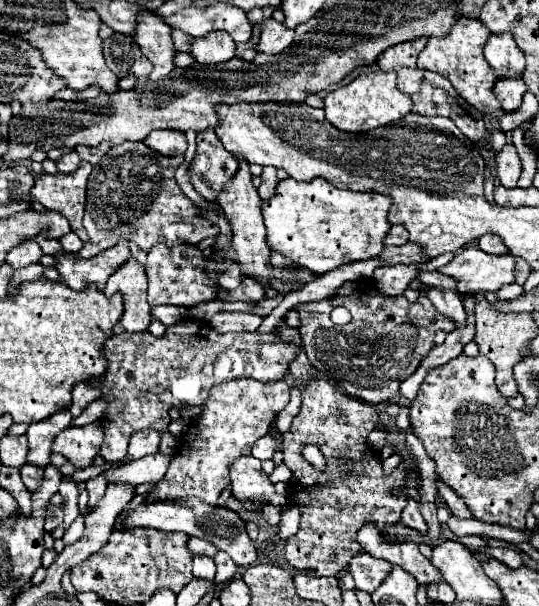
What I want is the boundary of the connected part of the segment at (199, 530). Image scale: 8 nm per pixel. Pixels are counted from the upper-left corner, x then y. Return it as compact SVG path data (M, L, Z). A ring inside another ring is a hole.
M182 497L182 499L164 499L156 501L156 505L138 505L136 509L126 509L120 513L122 525L130 527L152 527L160 531L182 531L190 537L200 537L214 543L220 551L226 551L236 565L252 565L258 559L254 543L246 535L244 519L224 507L212 507L204 501L196 501L196 497Z

